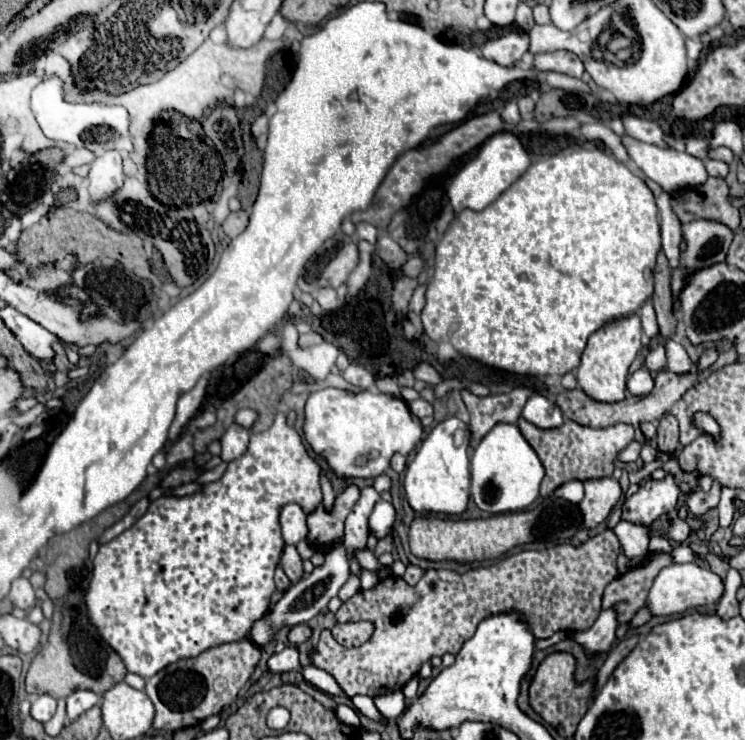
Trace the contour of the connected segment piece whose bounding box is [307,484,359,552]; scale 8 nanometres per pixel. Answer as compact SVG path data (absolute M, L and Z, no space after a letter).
M349 484L345 486L343 492L335 496L335 502L329 510L321 502L313 512L307 514L307 526L309 526L307 542L317 552L327 552L343 544L343 524L357 500L359 500L359 488L355 484Z

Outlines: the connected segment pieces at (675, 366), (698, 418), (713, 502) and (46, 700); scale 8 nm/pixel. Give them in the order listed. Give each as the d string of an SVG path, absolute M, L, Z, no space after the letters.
M669 340L669 342L665 344L665 350L667 350L667 370L671 370L671 372L675 372L675 374L679 374L679 376L685 376L685 374L691 372L693 362L689 360L689 356L687 356L687 352L683 350L681 344Z
M701 412L695 414L693 424L699 426L699 428L703 428L707 434L713 434L713 436L719 434L719 426L717 426L717 422L715 422L711 416L707 416L707 414L701 414Z
M695 488L693 494L687 498L687 506L695 516L705 514L709 508L717 506L717 488L713 488L709 494L703 494L701 488Z
M39 694L33 698L33 706L31 706L31 716L45 724L53 714L55 714L55 708L57 708L57 700L49 694Z

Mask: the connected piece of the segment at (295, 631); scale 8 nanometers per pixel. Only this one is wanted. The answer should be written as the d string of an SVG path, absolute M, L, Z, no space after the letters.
M301 624L301 626L293 626L291 630L289 630L289 642L291 644L303 644L303 642L307 642L309 638L311 638L311 628L307 626L307 624Z

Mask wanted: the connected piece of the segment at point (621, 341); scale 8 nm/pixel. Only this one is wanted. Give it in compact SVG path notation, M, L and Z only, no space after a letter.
M633 314L629 318L619 318L609 324L605 324L601 330L589 336L587 348L583 350L581 364L577 368L577 382L581 390L597 400L597 402L621 402L627 396L627 376L629 366L637 358L637 352L641 350L641 322L639 316Z

